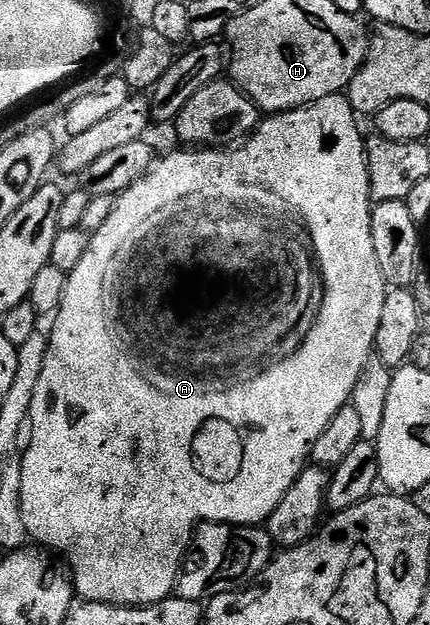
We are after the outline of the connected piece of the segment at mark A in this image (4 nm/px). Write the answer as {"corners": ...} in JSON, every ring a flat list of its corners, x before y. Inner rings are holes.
{"corners":[[343,93,331,94,308,106,276,112,265,117,252,131,247,141,235,148,180,148,184,150,176,150,173,154,166,155,165,158,164,155,157,157,148,169,148,173,143,174,130,189,115,199,106,224,102,224,102,228,95,230,89,237,86,256,82,256,78,268,74,268,67,274,66,292,62,292,62,304,51,319,53,322,52,330,50,329,48,334,46,360,42,364,42,372,38,376,38,388,34,388,34,400,30,404,28,413,32,435,29,438,27,435,20,460,20,511,22,512,22,524,26,528,29,539,57,555,59,555,58,553,64,554,65,560,72,565,70,578,74,583,75,593,83,601,101,602,111,606,153,606,173,597,184,559,190,550,190,539,193,537,197,525,201,522,218,522,229,526,260,526,267,523,274,508,278,508,278,504,282,504,282,496,286,496,286,492,290,492,294,480,298,480,298,476,305,466,309,465,314,444,318,440,318,436,322,436,322,432,326,432,326,424,330,424,330,420,334,420,334,416,341,408,349,405,354,392,354,384,358,384,358,376,362,376,366,364,373,357,376,349,378,324,382,322,382,304,386,304,386,296,390,289,382,276,382,268,378,268,378,256,374,254,374,236,370,232,370,216,374,199,368,171,368,151,365,135,360,135,360,126,356,121,358,121,358,115,352,109,347,97],[284,302,293,302,300,314,306,313,307,310,316,314,316,322,310,323,309,326,298,327,293,332,292,338,286,339,285,342]]}

